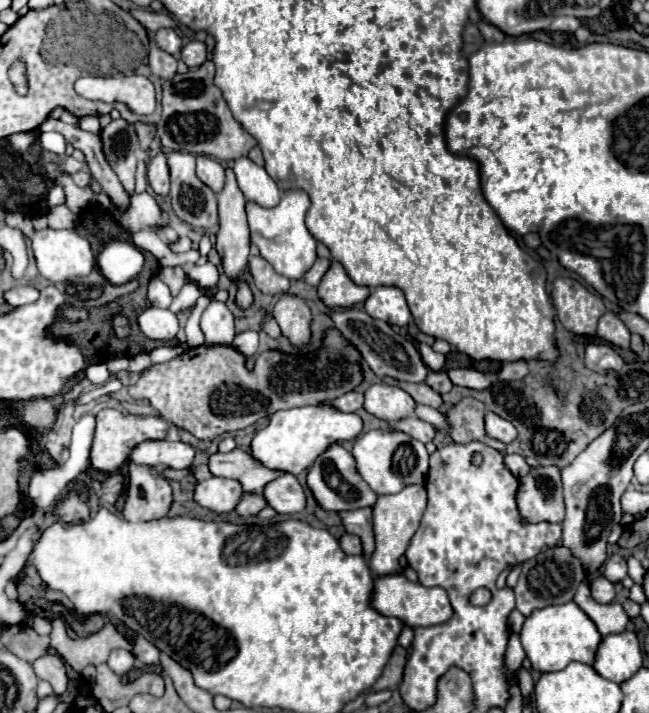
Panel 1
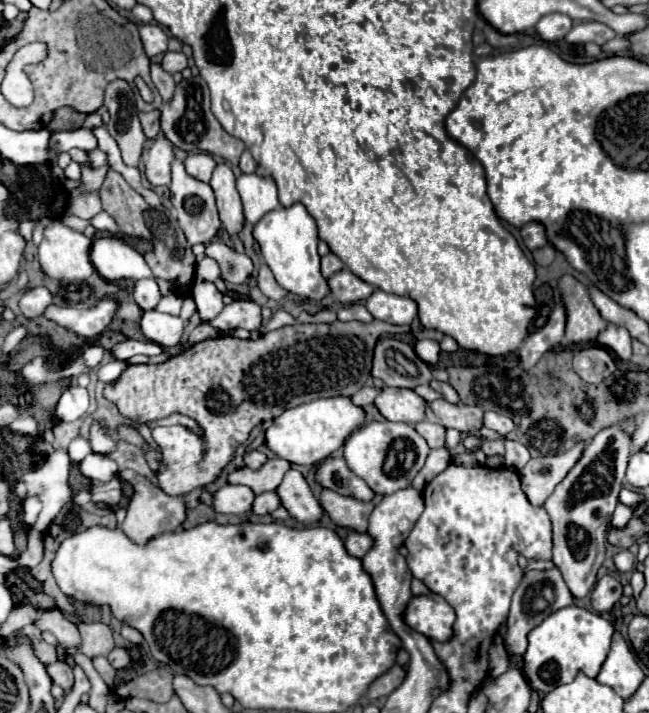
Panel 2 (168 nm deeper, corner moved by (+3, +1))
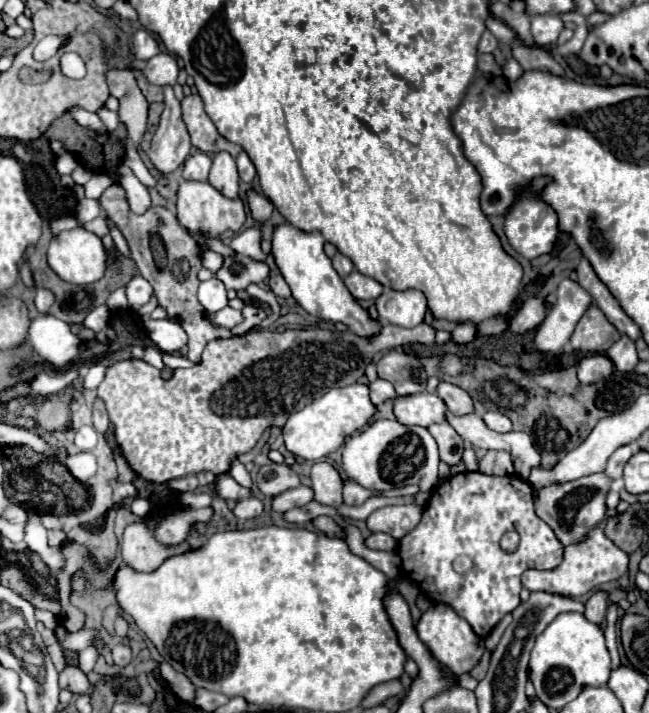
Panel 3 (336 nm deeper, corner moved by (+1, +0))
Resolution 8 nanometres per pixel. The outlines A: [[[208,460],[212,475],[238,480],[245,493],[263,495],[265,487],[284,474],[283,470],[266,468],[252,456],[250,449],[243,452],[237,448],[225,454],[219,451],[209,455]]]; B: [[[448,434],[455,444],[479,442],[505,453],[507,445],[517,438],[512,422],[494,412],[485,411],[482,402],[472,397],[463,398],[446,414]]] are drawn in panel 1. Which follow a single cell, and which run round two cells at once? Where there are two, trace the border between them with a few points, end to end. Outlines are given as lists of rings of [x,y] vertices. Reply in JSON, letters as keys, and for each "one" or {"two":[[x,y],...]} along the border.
{"A":"one","B":{"two":[[485,411],[483,414],[485,431],[491,437],[502,441],[506,445]]}}

